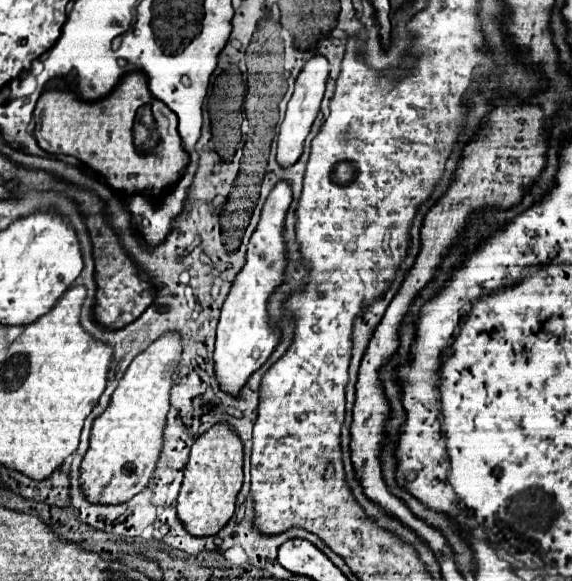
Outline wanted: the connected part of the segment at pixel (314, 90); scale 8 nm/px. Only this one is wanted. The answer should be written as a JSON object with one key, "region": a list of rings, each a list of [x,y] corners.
{"region":[[[313,52],[309,56],[309,60],[305,62],[303,70],[299,72],[297,80],[295,80],[295,92],[293,92],[289,104],[287,104],[287,112],[285,112],[285,118],[283,118],[281,128],[279,128],[277,162],[281,166],[291,166],[301,156],[303,142],[305,142],[309,130],[311,130],[311,124],[315,122],[315,118],[319,114],[319,106],[321,106],[321,100],[323,100],[327,76],[329,76],[329,62],[327,62],[327,58],[323,54],[319,54],[319,52]]]}

